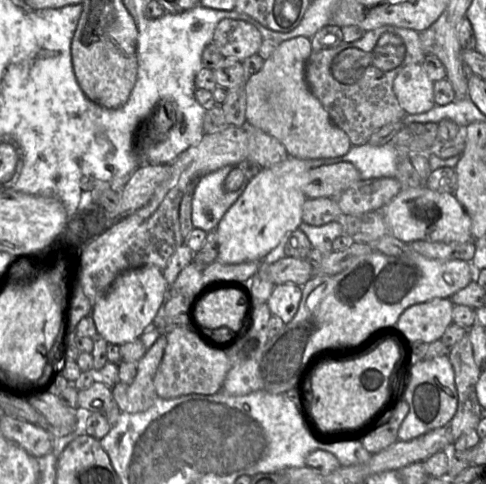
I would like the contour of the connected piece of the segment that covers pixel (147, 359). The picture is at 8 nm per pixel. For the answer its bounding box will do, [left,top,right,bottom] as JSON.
[112,334,167,413]

